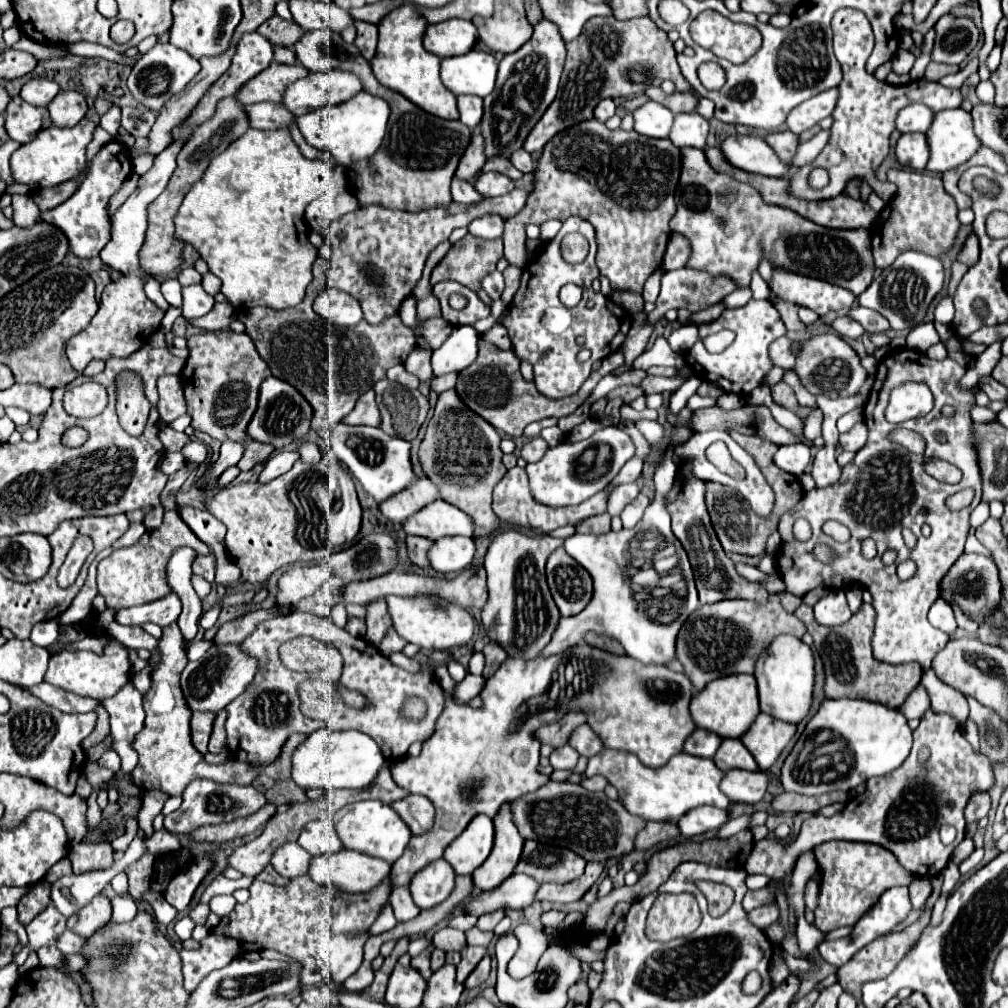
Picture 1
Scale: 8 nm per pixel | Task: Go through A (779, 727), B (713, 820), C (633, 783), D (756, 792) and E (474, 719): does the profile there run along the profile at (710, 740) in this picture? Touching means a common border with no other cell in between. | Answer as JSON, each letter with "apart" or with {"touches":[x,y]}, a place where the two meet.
{"A":"apart","B":"apart","C":{"touches":[696,755]},"D":"apart","E":{"touches":[687,738]}}

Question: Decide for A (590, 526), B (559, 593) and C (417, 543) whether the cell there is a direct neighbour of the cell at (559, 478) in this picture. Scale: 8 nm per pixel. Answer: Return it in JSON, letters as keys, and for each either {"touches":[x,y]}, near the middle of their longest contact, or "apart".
{"A":"apart","B":"apart","C":"apart"}

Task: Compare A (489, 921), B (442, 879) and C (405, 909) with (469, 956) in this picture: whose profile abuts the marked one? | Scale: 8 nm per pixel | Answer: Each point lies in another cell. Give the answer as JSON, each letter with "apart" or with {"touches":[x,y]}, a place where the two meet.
{"A":"apart","B":"apart","C":"apart"}

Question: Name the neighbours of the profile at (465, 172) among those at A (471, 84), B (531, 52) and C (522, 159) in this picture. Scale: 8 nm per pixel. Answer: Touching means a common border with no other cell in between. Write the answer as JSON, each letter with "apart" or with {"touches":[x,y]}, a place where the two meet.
{"A":"apart","B":{"touches":[483,143]},"C":"apart"}

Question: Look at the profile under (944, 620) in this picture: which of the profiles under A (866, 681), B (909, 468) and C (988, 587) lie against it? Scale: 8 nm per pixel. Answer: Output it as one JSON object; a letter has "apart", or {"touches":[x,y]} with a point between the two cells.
{"A":"apart","B":{"touches":[932,623]},"C":{"touches":[944,601]}}

